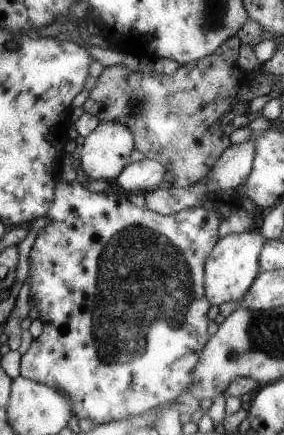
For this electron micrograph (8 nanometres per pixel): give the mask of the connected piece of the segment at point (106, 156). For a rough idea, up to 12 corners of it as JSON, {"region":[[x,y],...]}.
{"region":[[120,121],[100,122],[83,140],[81,170],[113,183],[136,143]]}

